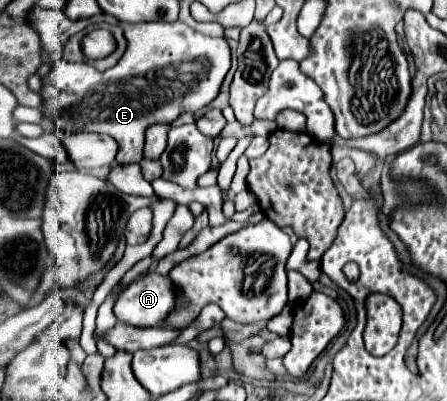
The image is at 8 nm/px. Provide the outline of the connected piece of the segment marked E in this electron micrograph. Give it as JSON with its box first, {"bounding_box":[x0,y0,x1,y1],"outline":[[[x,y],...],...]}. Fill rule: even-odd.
{"bounding_box":[41,23,231,163],"outline":[[[119,23],[127,37],[127,51],[119,59],[119,63],[107,71],[97,71],[87,63],[55,63],[51,73],[43,79],[41,97],[43,97],[43,119],[49,123],[49,131],[53,133],[107,133],[119,143],[117,163],[139,163],[143,159],[143,137],[145,129],[153,123],[175,121],[183,111],[199,113],[205,105],[209,105],[223,83],[231,67],[229,45],[225,39],[207,37],[203,33],[193,31],[185,23]]]}

